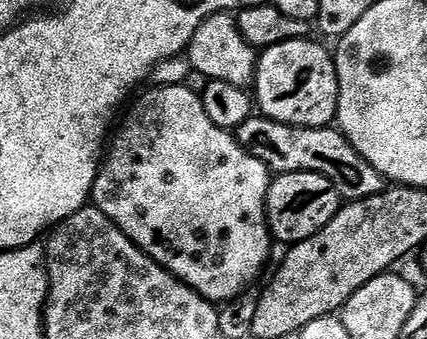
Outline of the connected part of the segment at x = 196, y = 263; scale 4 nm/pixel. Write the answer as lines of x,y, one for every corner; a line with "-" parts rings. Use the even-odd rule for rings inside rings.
163,84
151,87
151,92
146,92
138,101
133,101
134,109
126,116
122,125
117,125
112,139
104,152
104,159
101,168
98,170
98,177
94,183
92,193
92,204
108,217
116,227
121,230
127,238
133,242
144,254
148,254
156,261
161,268
168,270
180,282
184,282
193,290
209,300
215,306
222,306
225,300
234,300
241,292
246,292
258,280
258,275
266,268
270,260
270,222
266,218
266,199
270,189
272,173
270,168
260,158
248,154
238,144
237,139
227,129
216,126
208,113
204,111
204,102
197,91
193,92
190,86
180,84

